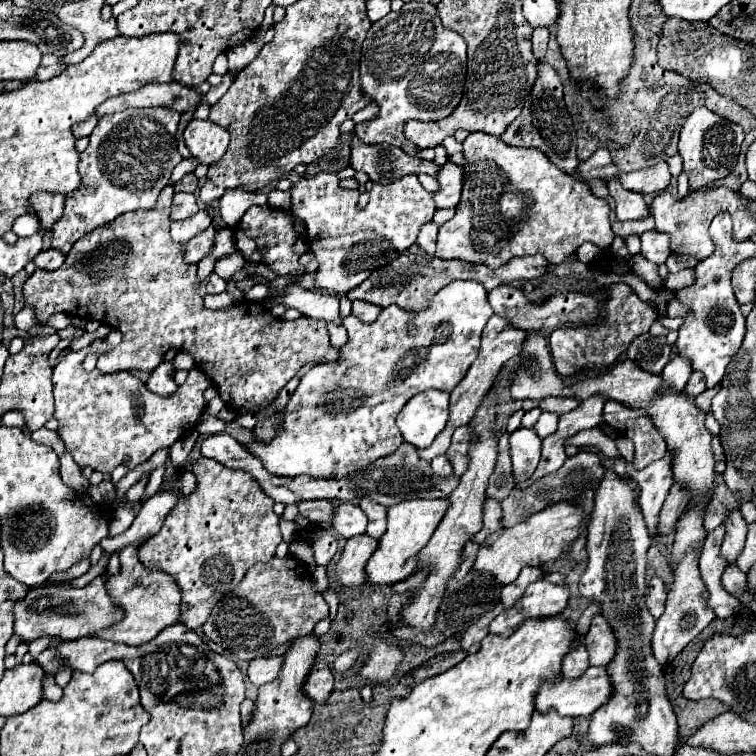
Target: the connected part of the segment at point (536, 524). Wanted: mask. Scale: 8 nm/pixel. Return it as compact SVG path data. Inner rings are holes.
M557 503L553 507L547 507L547 509L531 515L523 523L517 523L511 529L501 529L501 533L489 535L481 543L473 569L487 571L487 573L495 575L495 579L499 583L507 585L519 575L519 571L523 567L527 567L527 565L541 567L549 561L559 559L563 555L563 551L567 549L567 545L571 541L575 541L575 537L579 535L579 525L583 519L585 519L585 515L569 503Z

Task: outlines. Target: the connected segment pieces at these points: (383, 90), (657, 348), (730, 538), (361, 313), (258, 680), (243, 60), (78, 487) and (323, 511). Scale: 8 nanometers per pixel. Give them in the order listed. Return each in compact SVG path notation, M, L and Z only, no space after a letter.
M405 3L401 11L391 11L373 23L363 41L359 67L361 91L371 103L379 105L379 113L369 121L357 123L355 135L363 143L391 143L415 155L417 147L403 137L401 127L409 119L437 121L453 113L461 101L467 75L465 49L465 39L441 25L437 9L431 3Z
M645 333L645 335L639 335L631 341L625 355L635 365L639 365L643 371L659 375L669 361L671 347L667 345L665 337L655 337L653 339L649 333Z
M735 509L725 521L727 533L721 545L721 557L727 559L727 565L733 565L745 545L745 537L747 537L747 523L743 521L739 509Z
M353 301L353 315L363 321L375 321L379 311L381 311L381 307L375 307L375 305L369 305L363 301Z
M267 657L267 659L253 659L249 669L247 669L247 679L253 685L263 685L273 681L273 677L277 677L281 669L281 657Z
M272 26L259 41L255 41L255 39L249 39L249 41L245 41L245 43L241 43L241 45L237 45L237 47L231 47L229 51L227 51L227 59L229 59L229 71L231 73L237 73L237 71L241 71L243 67L247 67L255 57L257 57L257 53L259 53L259 49L265 45L265 43L269 43L271 39L273 39L275 34L274 26Z
M65 453L61 457L61 479L65 485L75 487L75 491L87 491L89 489L89 481L83 477L81 467L71 459L69 453Z
M299 501L297 505L299 505L299 515L309 519L311 523L327 525L329 515L333 513L337 503L331 503L331 501Z

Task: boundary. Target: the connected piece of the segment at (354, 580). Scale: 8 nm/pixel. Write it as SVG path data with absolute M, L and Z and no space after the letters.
M355 535L345 541L339 561L335 563L335 577L345 587L359 587L365 583L365 561L377 549L377 541L367 535Z

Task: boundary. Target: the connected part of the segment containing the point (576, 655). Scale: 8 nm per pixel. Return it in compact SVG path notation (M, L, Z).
M583 643L573 645L567 655L563 657L563 673L565 677L579 677L581 673L585 673L585 669L589 667L587 661L587 649Z

